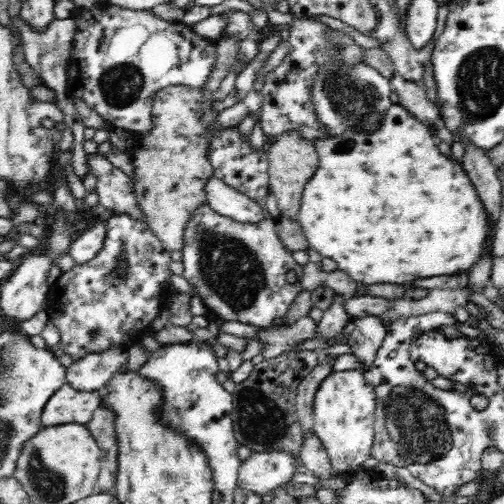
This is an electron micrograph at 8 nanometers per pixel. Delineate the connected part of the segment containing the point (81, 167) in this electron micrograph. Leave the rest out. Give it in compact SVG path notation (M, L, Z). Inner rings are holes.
M19 14L18 18L10 18L10 24L20 32L21 46L25 54L25 59L34 72L40 76L42 84L55 92L55 103L57 107L64 112L65 117L63 122L66 127L72 130L74 141L70 148L72 151L72 168L76 172L81 182L84 182L84 177L90 173L87 162L87 154L84 152L84 123L80 119L79 112L76 110L76 105L67 96L67 84L66 84L66 60L70 56L70 50L72 50L72 32L74 32L74 19L68 17L66 19L52 19L52 22L48 22L44 28L35 28L31 24L28 24Z

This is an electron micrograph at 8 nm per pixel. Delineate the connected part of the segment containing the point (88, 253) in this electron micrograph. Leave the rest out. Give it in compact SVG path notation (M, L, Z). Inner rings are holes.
M108 220L94 224L90 230L71 242L68 254L74 260L75 265L85 264L104 248L106 235L108 233Z

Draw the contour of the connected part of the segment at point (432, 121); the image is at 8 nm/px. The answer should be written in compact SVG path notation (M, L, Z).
M395 71L393 77L390 78L390 84L393 92L399 96L400 104L405 106L406 110L411 112L427 128L434 128L443 122L438 108L427 98L422 85L404 80Z

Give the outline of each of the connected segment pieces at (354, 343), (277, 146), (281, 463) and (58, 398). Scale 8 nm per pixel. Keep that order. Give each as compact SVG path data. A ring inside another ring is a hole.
M364 316L353 318L355 328L346 340L352 349L352 355L360 363L358 371L370 372L372 363L375 362L376 353L382 346L384 337L387 336L386 324L378 316Z
M288 130L280 136L267 141L267 153L269 158L269 185L272 195L276 198L281 216L296 219L300 211L300 203L304 185L306 185L315 173L319 162L313 140L302 136L297 130Z
M278 450L252 452L239 468L237 485L242 490L264 495L290 481L299 462L298 458Z
M66 381L44 404L40 420L44 427L70 422L86 424L100 405L101 395L101 391L76 390Z

